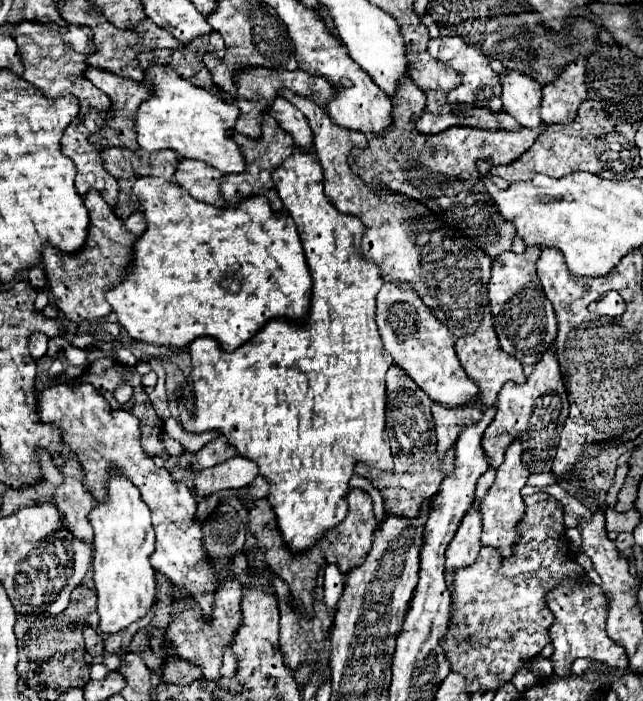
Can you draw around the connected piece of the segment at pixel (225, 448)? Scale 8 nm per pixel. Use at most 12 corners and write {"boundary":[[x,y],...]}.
{"boundary":[[226,437],[210,441],[192,459],[194,469],[214,467],[238,453]]}

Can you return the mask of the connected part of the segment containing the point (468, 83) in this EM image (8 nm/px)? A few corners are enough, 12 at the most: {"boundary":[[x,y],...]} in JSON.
{"boundary":[[436,37],[428,53],[454,67],[462,85],[448,103],[500,109],[488,57],[460,37]]}

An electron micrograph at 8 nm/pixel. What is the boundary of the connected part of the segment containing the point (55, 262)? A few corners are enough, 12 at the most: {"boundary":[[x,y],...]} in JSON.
{"boundary":[[84,195],[86,245],[46,245],[42,269],[70,321],[110,313],[106,287],[122,281],[140,209],[120,219]]}

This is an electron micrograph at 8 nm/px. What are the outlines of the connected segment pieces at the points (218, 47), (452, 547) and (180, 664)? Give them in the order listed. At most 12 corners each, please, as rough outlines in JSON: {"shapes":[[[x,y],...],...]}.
{"shapes":[[[220,33],[196,37],[184,49],[162,49],[162,61],[192,85],[212,89],[206,51],[224,57]],[[478,499],[446,549],[446,581],[480,551]],[[166,657],[162,679],[166,683],[190,685],[202,679],[200,667],[180,657]]]}

